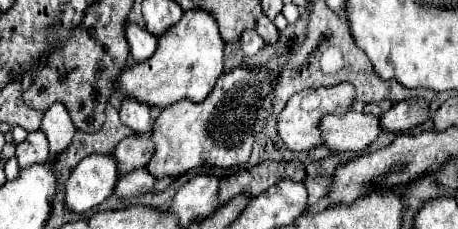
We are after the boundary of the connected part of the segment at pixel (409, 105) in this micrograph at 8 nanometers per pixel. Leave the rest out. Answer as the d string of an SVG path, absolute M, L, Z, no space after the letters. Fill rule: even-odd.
M403 100L391 106L381 116L381 126L385 132L407 132L429 120L429 106L421 100Z

